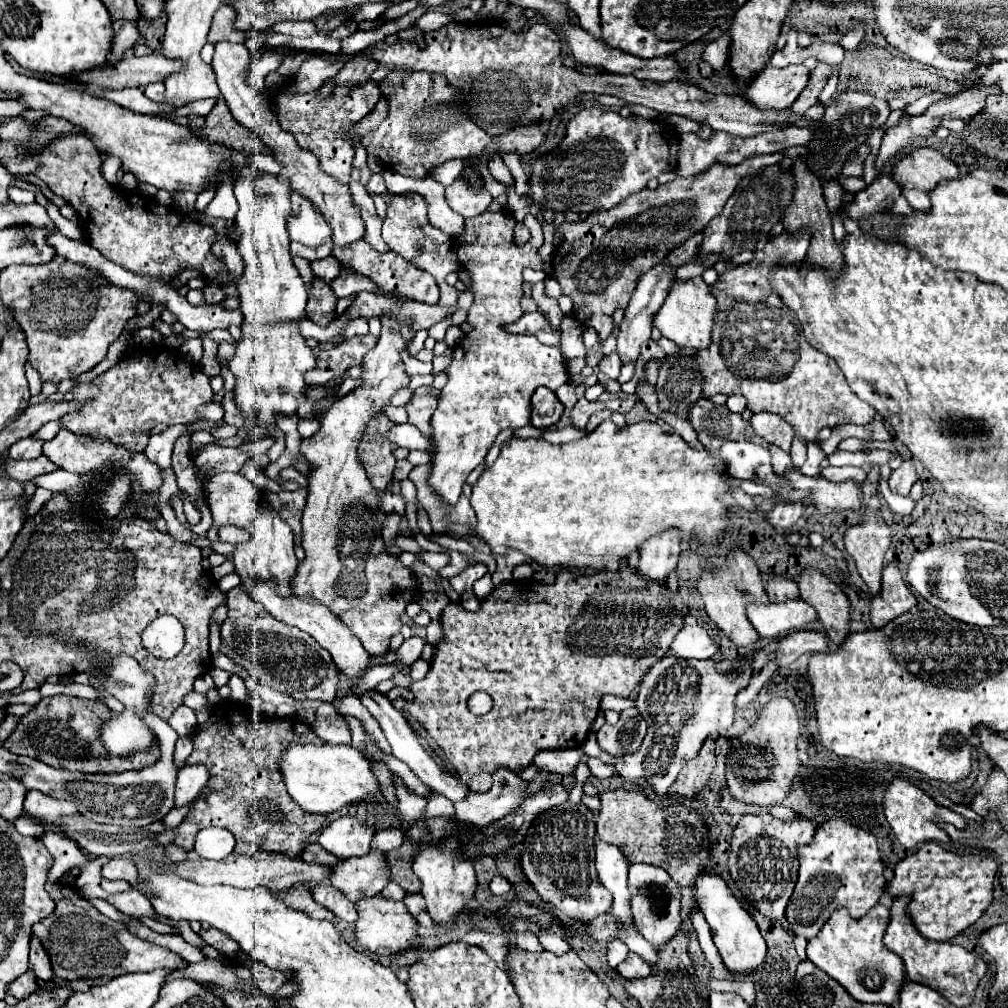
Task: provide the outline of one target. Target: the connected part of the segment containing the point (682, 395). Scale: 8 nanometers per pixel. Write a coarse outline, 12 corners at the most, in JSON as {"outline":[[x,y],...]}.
{"outline":[[666,355],[658,407],[690,421],[688,409],[704,397],[694,355]]}

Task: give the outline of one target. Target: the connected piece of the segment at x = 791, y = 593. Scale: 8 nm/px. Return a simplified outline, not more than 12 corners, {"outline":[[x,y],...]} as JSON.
{"outline":[[766,573],[770,601],[798,597],[796,581]]}

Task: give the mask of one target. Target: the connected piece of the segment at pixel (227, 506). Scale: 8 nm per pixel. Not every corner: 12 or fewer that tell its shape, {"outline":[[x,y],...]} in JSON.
{"outline":[[242,473],[206,481],[216,527],[246,527],[258,493]]}

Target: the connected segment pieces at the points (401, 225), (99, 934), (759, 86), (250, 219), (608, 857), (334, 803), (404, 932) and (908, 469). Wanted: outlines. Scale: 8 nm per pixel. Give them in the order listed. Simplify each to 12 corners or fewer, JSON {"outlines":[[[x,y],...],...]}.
{"outlines":[[[418,193],[390,195],[382,239],[408,261],[450,251]],[[46,883],[56,909],[32,927],[54,977],[104,985],[188,965]],[[802,63],[766,65],[742,95],[760,109],[788,109],[808,85]],[[240,175],[244,339],[228,369],[246,443],[304,395],[314,351],[288,249],[288,181]],[[596,843],[596,871],[614,895],[612,913],[632,917],[628,861],[622,851]],[[288,745],[290,797],[328,815],[378,789],[352,745]],[[356,901],[352,935],[362,949],[394,955],[420,943],[402,901]],[[902,463],[888,484],[893,493],[907,496],[916,481],[914,465]]]}

